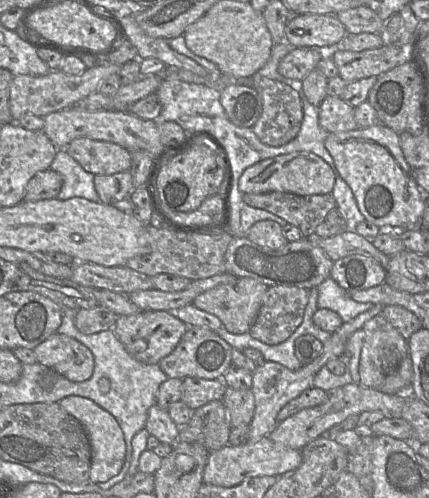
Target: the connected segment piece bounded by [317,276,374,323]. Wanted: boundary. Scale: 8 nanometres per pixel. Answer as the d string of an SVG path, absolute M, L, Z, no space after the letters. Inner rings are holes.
M330 276L317 288L318 309L324 308L336 312L344 323L351 321L374 306L371 302L361 303L354 301L348 292L340 287Z

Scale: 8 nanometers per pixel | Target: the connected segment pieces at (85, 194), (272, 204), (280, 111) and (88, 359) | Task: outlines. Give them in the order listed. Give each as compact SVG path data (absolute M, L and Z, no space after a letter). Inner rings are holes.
M58 149L50 169L63 177L63 186L57 195L59 200L73 197L86 198L101 203L94 187L94 174L85 171L66 149Z
M288 192L243 193L248 206L266 210L299 228L303 238L315 233L327 213L336 207L332 193L300 196Z
M255 73L249 77L249 85L253 87L262 99L261 114L252 126L259 140L269 146L279 147L294 139L303 121L303 106L299 92L289 85Z
M56 332L33 349L37 361L72 382L88 380L94 371L91 350L76 339Z

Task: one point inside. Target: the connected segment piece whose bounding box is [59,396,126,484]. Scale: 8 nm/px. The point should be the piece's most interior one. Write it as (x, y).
(106, 438)

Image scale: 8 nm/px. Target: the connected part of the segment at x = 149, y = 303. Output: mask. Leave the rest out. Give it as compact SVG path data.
M229 273L218 274L209 278L192 281L184 290L164 292L157 289L134 291L127 295L128 299L140 310L171 311L192 304L201 293L222 284L233 285L238 277Z

